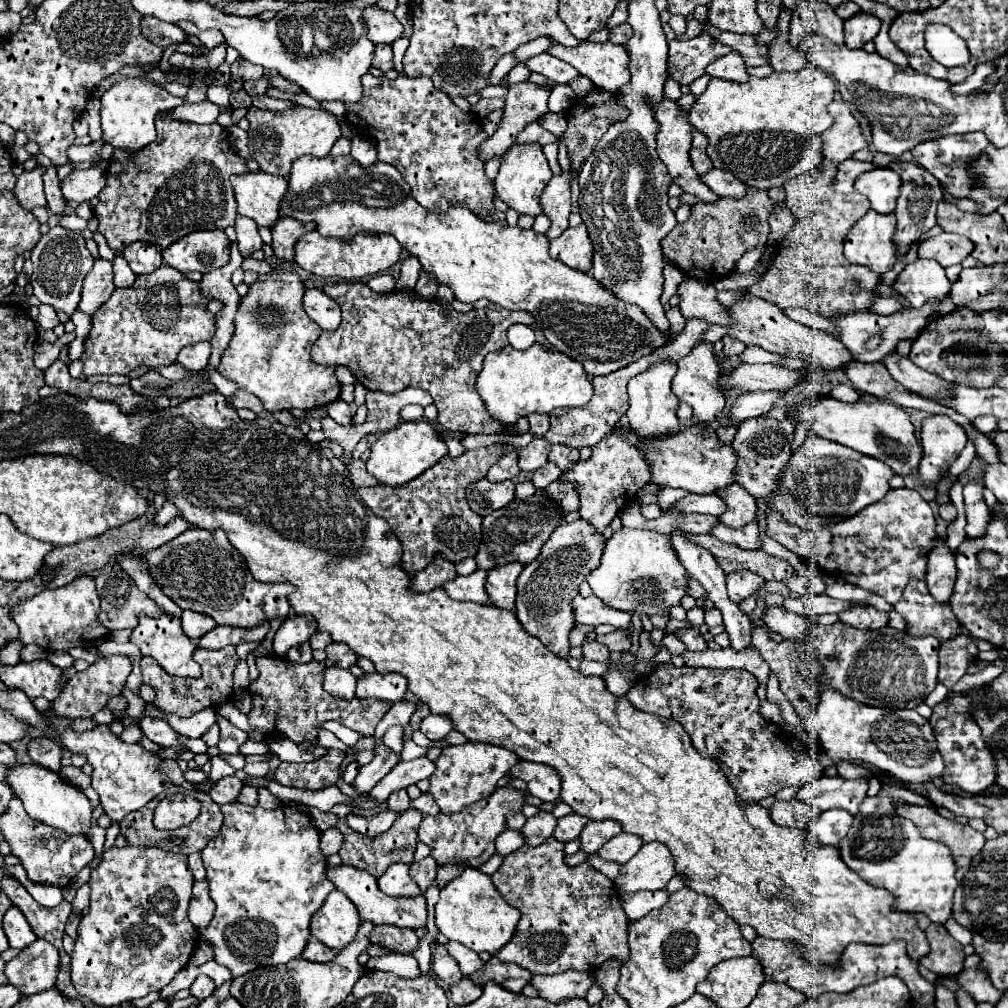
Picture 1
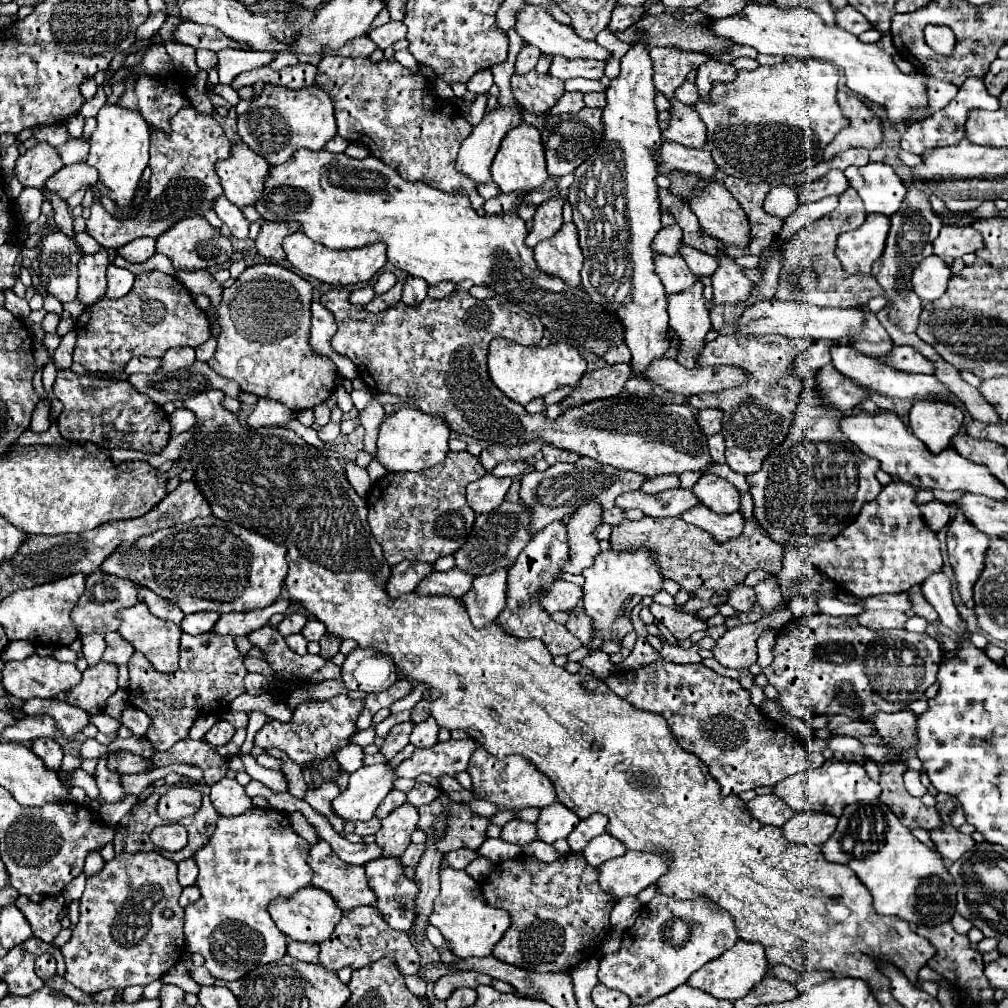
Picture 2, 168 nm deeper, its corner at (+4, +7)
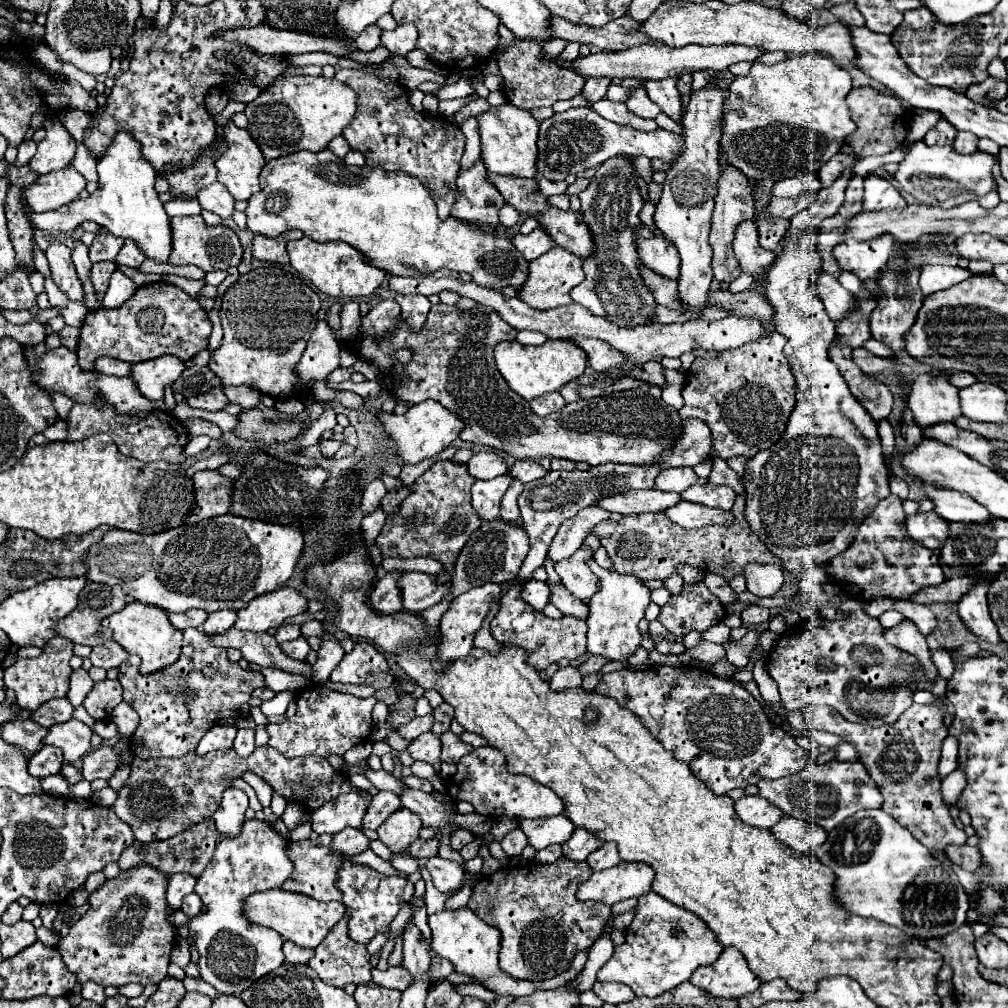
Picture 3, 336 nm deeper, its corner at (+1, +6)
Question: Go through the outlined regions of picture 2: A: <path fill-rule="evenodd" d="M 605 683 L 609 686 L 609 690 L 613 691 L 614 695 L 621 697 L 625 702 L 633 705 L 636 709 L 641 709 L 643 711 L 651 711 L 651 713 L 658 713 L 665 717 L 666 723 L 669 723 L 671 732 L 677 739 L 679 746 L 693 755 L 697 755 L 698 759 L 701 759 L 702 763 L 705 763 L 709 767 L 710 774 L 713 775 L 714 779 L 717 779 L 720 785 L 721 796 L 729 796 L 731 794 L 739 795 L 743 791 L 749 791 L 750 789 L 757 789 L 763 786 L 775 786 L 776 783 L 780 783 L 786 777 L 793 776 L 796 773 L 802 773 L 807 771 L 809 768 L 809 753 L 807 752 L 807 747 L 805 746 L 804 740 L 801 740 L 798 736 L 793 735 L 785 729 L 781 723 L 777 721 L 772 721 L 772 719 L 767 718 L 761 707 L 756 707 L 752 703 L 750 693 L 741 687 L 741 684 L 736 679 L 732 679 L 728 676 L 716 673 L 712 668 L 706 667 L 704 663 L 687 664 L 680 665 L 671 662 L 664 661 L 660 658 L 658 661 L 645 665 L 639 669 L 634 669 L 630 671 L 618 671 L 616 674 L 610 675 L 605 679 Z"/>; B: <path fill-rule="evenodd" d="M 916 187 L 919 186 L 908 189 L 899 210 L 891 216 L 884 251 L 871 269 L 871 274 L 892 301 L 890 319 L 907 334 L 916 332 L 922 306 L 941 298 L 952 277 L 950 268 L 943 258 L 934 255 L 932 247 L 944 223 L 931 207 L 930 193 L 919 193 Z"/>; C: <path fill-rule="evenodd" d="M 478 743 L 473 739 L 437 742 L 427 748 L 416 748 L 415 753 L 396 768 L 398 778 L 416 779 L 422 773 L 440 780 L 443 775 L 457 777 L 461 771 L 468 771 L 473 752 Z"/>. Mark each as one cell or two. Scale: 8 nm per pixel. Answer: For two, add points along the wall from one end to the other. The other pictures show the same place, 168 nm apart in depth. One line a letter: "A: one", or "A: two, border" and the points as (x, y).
A: one
B: two, border (933, 254), (926, 256), (916, 266), (909, 279), (909, 285), (923, 304)
C: one

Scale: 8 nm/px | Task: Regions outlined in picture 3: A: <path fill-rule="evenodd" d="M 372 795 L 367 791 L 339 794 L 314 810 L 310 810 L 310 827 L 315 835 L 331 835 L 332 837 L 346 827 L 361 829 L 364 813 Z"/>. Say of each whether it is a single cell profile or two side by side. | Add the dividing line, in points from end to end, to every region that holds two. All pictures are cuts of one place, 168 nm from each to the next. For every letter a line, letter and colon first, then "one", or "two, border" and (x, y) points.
A: one

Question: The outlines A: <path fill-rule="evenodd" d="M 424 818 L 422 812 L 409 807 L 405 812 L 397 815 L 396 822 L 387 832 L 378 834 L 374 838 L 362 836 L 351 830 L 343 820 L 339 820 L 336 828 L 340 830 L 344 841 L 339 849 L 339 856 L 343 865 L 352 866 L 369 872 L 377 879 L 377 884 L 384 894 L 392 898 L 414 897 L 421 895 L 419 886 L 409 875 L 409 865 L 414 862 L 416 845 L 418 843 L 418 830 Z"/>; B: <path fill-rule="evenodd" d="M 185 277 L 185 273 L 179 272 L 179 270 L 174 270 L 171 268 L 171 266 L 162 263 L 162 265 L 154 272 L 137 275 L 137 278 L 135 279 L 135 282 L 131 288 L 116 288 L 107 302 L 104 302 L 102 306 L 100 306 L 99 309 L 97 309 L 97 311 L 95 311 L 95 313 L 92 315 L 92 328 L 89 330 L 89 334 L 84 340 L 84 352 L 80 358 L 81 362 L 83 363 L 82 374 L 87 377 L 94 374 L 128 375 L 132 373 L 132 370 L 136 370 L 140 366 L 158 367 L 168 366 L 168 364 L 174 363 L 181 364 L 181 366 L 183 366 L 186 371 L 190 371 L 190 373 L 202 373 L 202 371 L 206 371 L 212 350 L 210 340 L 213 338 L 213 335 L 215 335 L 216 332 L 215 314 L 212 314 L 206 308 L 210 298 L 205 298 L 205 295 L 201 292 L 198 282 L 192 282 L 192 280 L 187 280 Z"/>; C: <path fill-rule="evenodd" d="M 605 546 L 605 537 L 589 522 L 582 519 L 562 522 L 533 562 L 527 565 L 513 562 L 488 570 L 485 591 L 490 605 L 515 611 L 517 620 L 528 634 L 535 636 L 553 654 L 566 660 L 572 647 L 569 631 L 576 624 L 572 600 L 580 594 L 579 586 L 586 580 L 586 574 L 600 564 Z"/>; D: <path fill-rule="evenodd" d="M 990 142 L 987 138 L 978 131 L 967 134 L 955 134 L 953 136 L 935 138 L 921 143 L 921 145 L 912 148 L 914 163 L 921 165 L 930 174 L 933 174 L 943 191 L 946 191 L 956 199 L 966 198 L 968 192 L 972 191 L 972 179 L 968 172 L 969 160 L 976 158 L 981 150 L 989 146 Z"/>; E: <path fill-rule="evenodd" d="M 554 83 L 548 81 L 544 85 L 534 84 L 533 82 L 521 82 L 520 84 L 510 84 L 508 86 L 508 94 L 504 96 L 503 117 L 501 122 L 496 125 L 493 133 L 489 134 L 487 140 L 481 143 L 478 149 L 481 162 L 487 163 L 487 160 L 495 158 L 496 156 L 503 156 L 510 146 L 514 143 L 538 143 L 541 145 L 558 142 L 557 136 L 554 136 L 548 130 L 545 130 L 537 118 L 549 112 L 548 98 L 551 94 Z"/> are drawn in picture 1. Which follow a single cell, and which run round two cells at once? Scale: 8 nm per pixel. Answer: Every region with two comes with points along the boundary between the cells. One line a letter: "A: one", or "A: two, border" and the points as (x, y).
A: two, border (408, 865), (402, 862), (393, 863), (375, 878)
B: two, border (209, 341), (196, 341), (186, 345), (176, 355), (176, 362)
C: two, border (524, 565), (515, 581), (514, 610)
D: one
E: two, border (536, 121), (531, 121), (516, 136), (516, 142)

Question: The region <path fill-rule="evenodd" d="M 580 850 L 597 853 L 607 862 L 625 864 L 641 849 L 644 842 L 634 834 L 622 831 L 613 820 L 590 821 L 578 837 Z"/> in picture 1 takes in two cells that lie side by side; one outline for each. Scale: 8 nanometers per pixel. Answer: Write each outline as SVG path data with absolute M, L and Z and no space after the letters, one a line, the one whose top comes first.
M613 820L590 821L578 837L580 850L588 854L597 853L605 842L617 836L621 831L619 822Z
M621 831L605 842L605 845L597 850L597 854L607 862L623 865L637 854L643 844L643 840L638 836Z

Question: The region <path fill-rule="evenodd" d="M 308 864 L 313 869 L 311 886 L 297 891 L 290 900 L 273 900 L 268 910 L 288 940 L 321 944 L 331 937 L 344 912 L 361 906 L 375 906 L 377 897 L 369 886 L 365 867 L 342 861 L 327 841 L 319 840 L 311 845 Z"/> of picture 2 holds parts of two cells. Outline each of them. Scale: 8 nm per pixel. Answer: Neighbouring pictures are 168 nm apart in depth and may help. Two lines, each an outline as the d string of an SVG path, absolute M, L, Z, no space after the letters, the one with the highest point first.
M319 840L311 845L309 850L308 864L313 869L311 886L324 889L332 895L337 906L344 912L351 911L356 907L375 906L377 897L369 886L365 867L342 861L327 841Z
M304 887L288 900L277 898L268 907L269 913L278 929L287 935L288 940L321 944L333 934L344 911L337 906L332 895L319 887Z

